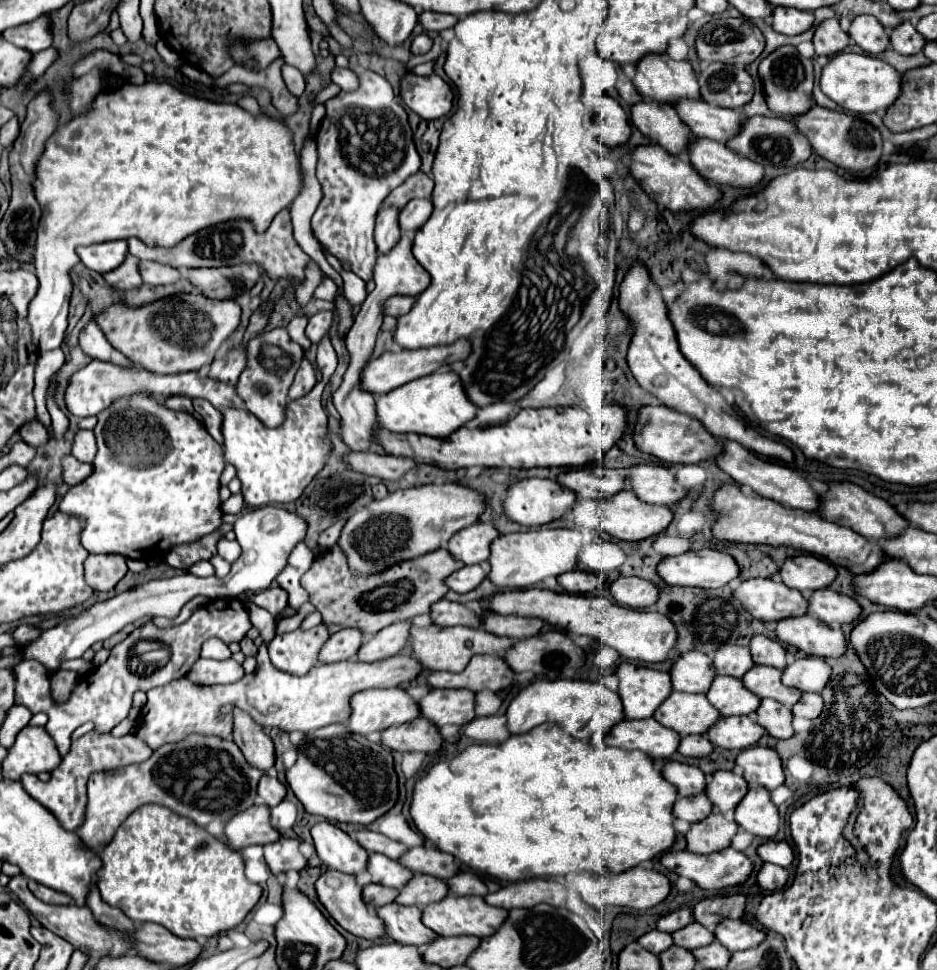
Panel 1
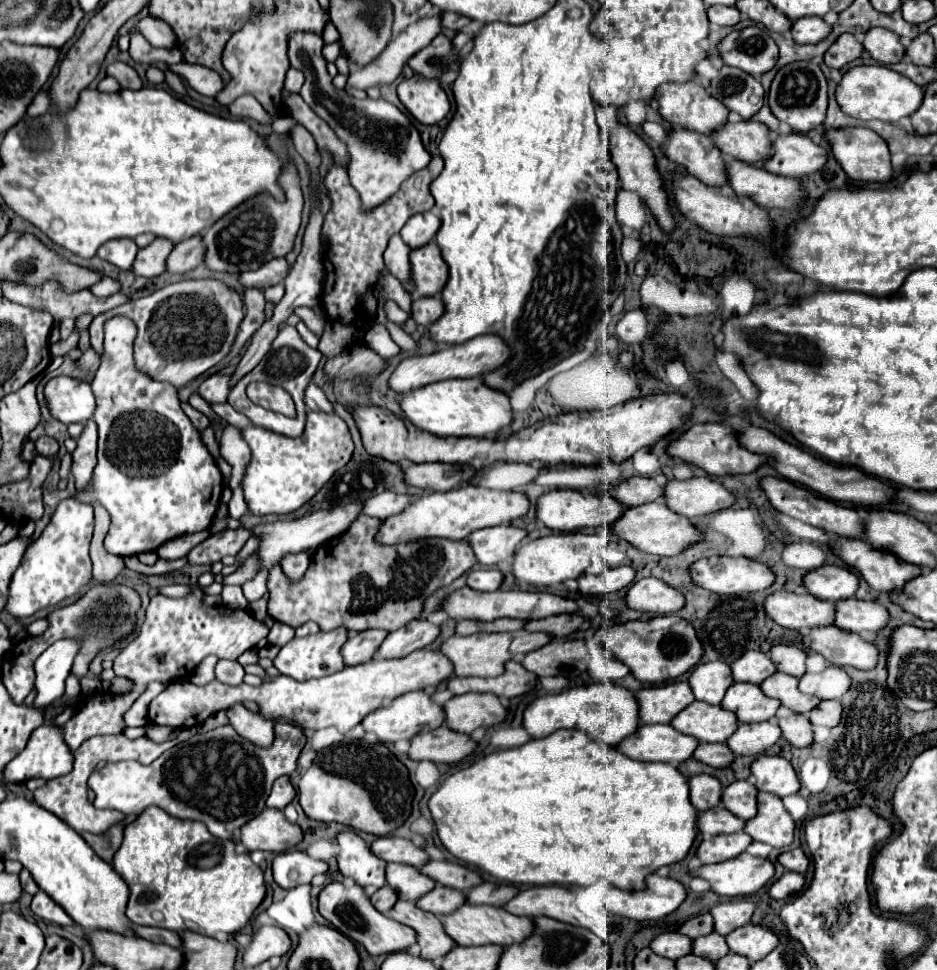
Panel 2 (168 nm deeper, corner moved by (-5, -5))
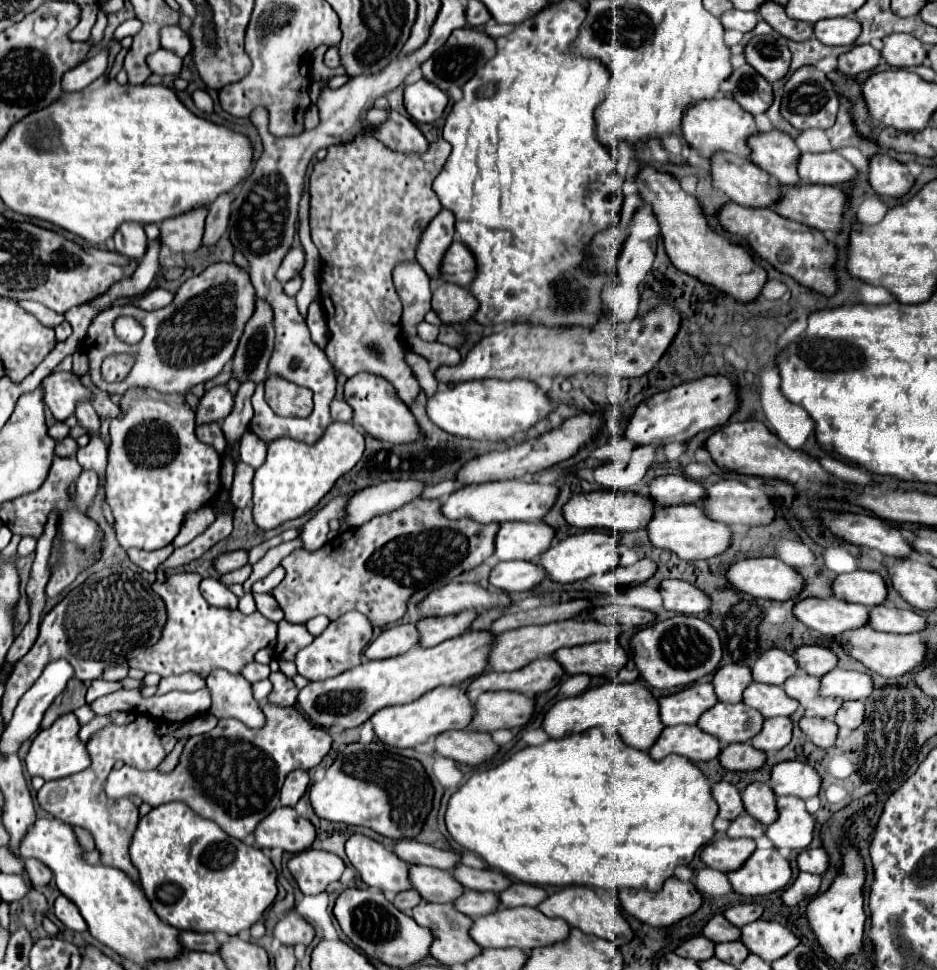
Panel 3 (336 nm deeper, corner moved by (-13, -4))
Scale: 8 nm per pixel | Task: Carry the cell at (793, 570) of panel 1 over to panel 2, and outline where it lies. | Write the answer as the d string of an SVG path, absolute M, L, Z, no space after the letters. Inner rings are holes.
M822 565L818 569L808 571L802 577L802 587L824 601L838 601L852 597L858 589L858 577L846 569L836 565Z

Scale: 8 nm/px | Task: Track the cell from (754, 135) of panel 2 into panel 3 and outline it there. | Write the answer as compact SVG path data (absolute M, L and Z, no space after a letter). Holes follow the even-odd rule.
M770 130L756 134L750 138L748 146L752 146L750 160L756 162L756 166L760 166L762 170L766 170L782 186L802 184L796 170L802 152L786 132Z

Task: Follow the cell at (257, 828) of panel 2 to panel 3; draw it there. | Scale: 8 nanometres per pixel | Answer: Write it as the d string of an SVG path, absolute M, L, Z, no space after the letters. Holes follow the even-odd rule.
M276 808L272 814L268 814L258 828L254 830L258 848L282 848L286 852L302 852L308 850L316 838L316 830L308 818L302 818L294 808Z

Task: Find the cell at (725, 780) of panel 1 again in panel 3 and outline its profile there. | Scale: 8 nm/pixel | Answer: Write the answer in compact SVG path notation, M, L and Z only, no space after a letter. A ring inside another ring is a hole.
M752 782L742 792L742 800L744 800L746 812L752 814L764 826L770 826L772 822L776 822L776 818L778 818L776 796L774 796L774 792L772 792L772 788L768 784Z

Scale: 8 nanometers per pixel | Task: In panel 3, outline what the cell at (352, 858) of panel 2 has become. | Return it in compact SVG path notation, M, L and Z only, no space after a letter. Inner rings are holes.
M354 834L346 842L346 856L369 888L390 890L396 894L412 888L408 876L410 866L382 842L376 842L362 834Z

